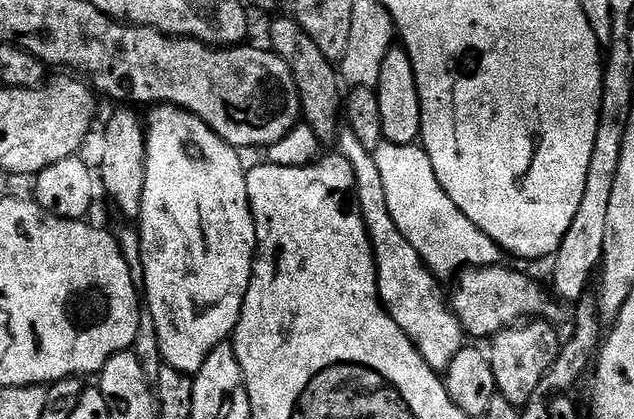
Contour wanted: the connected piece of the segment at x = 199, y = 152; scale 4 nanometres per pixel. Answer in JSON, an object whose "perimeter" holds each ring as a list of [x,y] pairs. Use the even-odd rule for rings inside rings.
{"perimeter":[[[153,105],[146,114],[146,129],[144,143],[146,144],[146,158],[144,160],[144,191],[138,211],[138,231],[141,240],[142,267],[145,269],[145,284],[142,298],[146,303],[146,313],[154,316],[154,328],[158,332],[161,359],[167,365],[178,368],[178,372],[195,376],[202,364],[206,364],[206,356],[214,352],[214,348],[227,343],[231,335],[236,333],[236,325],[240,319],[240,310],[244,307],[248,285],[252,279],[252,260],[256,257],[256,229],[254,216],[248,199],[248,176],[246,166],[240,163],[241,151],[231,146],[222,136],[218,136],[210,129],[198,115],[177,106]]]}

